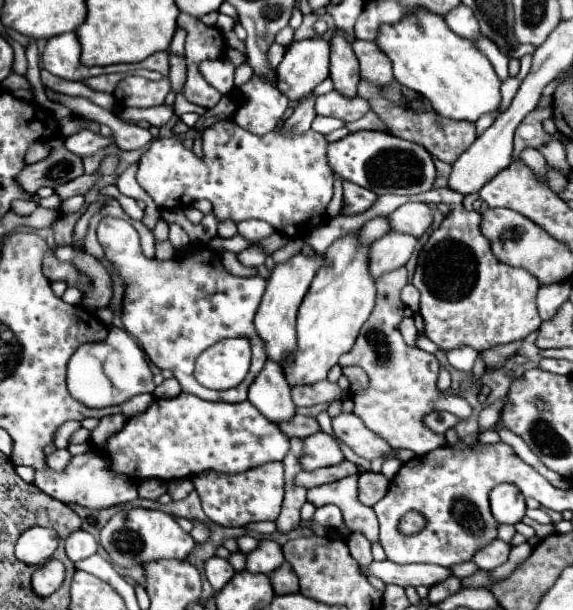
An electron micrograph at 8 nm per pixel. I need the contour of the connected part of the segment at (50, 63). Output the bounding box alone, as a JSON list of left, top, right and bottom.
[41,32,129,80]

